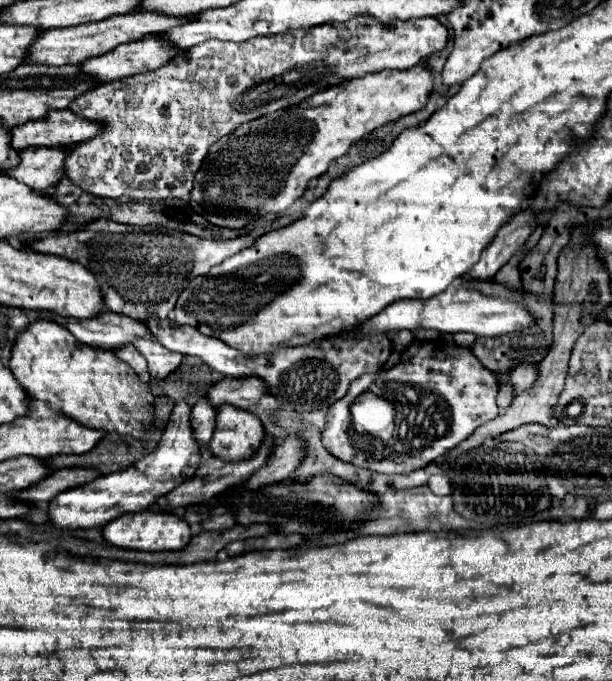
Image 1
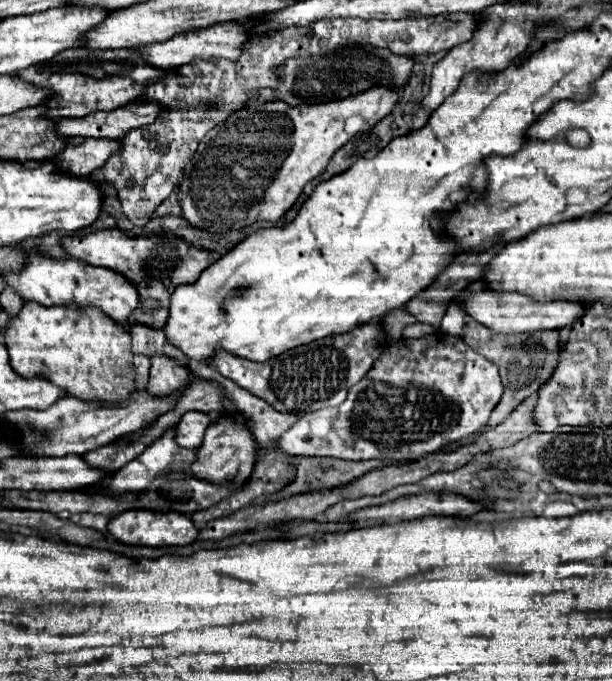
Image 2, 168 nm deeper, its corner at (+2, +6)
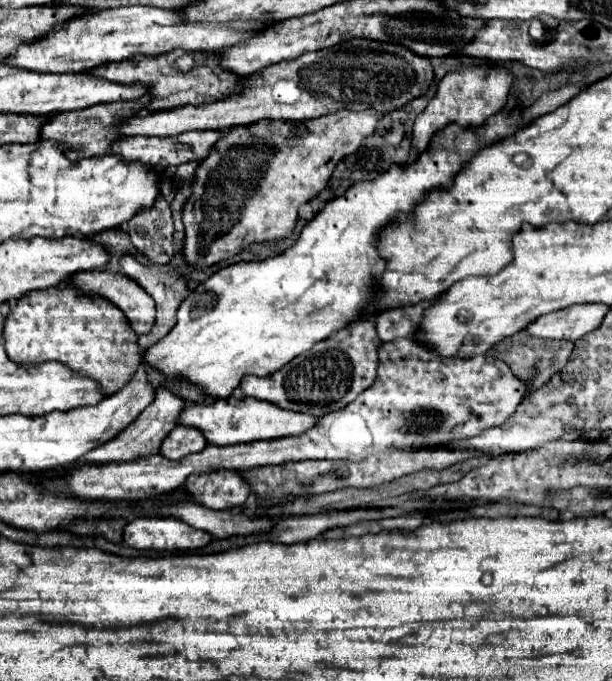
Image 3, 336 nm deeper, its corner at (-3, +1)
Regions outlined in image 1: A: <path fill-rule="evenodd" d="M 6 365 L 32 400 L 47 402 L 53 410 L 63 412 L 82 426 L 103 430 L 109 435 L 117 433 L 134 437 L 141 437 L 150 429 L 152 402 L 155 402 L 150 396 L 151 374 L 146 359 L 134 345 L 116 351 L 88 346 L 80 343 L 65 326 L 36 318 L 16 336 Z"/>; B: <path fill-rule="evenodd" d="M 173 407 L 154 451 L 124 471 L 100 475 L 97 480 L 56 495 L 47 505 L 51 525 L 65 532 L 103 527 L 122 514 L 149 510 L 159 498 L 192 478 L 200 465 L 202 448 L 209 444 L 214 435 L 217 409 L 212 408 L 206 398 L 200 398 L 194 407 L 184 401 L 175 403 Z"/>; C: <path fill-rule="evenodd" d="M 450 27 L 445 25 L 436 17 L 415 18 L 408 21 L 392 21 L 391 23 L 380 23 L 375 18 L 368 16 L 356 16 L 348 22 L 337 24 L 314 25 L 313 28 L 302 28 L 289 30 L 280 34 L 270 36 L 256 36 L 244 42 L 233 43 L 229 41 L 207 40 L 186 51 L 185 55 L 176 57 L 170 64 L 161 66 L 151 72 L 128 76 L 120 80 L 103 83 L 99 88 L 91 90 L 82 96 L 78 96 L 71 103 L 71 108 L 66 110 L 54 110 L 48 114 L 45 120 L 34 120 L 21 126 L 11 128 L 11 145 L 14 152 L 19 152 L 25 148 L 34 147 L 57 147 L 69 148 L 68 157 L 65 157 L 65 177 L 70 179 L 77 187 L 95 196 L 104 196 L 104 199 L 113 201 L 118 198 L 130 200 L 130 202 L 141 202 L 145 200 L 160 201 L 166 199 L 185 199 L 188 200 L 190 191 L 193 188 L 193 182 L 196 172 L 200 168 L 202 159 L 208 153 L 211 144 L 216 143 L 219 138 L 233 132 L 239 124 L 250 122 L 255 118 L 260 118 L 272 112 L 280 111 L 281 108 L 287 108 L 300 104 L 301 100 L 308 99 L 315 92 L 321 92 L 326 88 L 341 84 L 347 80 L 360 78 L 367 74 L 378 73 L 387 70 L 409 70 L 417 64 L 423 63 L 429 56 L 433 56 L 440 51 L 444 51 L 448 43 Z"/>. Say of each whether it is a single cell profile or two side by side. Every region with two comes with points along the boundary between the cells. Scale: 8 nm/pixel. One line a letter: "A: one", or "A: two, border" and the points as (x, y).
A: two, border (115, 351), (132, 368), (141, 381), (148, 383)
B: two, border (191, 407), (189, 415), (191, 435), (198, 444), (203, 446)
C: two, border (68, 109), (97, 122), (101, 127), (100, 132), (91, 139), (69, 148)

